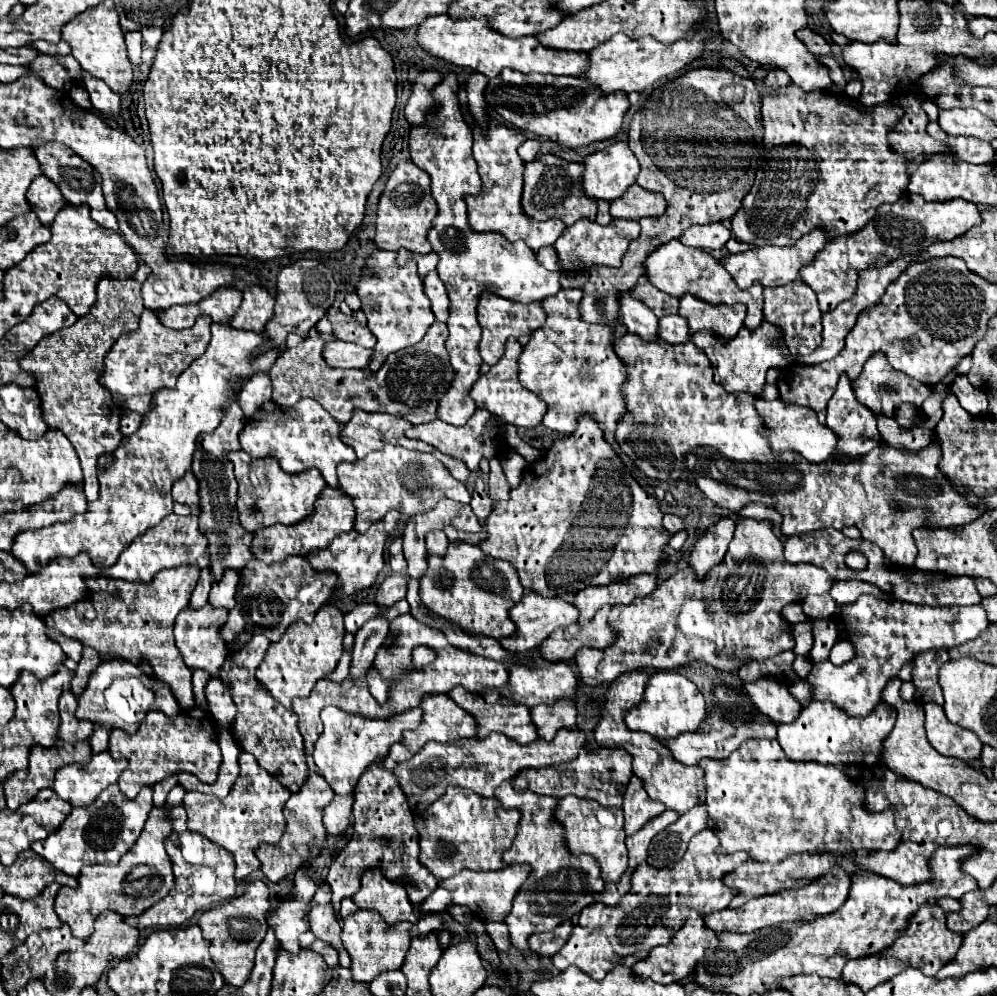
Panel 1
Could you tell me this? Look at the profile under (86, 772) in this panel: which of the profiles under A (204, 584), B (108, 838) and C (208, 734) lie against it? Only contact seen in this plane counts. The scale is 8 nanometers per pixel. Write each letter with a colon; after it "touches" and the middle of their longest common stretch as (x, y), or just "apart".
A: apart
B: touches (96, 798)
C: touches (114, 759)

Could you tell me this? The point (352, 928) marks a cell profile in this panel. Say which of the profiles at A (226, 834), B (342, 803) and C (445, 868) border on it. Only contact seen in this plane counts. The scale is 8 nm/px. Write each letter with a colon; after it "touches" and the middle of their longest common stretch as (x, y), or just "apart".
A: apart
B: apart
C: apart

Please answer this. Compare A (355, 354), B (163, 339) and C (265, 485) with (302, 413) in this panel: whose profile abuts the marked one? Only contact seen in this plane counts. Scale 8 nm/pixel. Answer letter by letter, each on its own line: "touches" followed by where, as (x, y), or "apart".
A: apart
B: apart
C: touches (283, 469)

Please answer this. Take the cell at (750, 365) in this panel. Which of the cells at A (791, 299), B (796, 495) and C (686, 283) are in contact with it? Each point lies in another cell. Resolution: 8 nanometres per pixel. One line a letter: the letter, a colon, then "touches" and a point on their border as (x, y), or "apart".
A: touches (775, 326)
B: touches (713, 375)
C: touches (755, 329)

